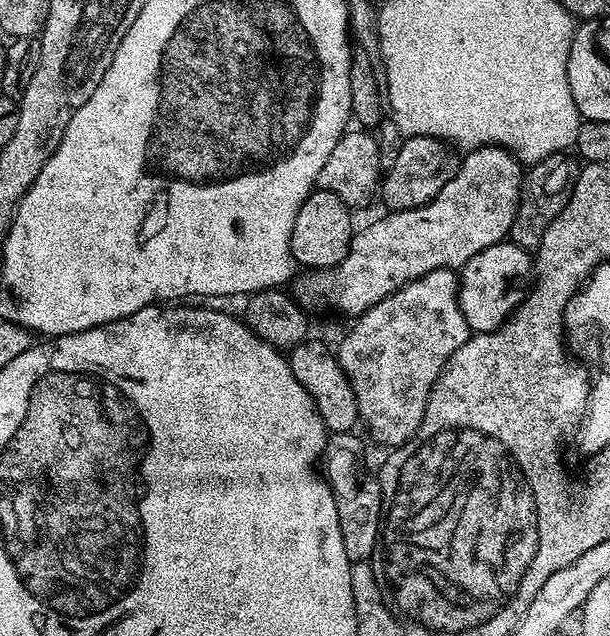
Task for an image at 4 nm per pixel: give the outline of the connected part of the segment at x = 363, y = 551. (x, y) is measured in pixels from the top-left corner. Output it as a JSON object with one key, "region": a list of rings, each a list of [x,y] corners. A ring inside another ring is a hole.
{"region":[[[356,431],[334,432],[326,439],[323,479],[335,498],[335,510],[339,514],[339,530],[343,534],[343,550],[347,550],[347,558],[351,562],[365,562],[377,551],[383,505],[381,489],[375,483],[374,473],[368,472],[365,444],[357,435]],[[355,456],[357,456],[357,468],[355,468]]]}

